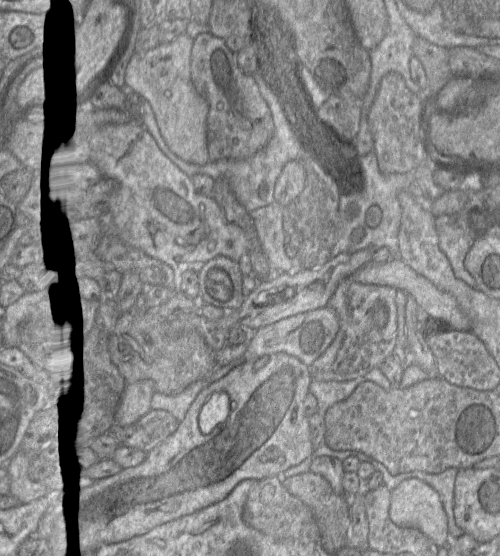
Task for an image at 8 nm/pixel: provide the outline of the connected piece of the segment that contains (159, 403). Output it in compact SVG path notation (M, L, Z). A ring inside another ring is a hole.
M201 378L188 385L183 391L174 395L155 392L151 399L151 409L169 411L179 421L182 421L198 393L207 385L207 380Z

